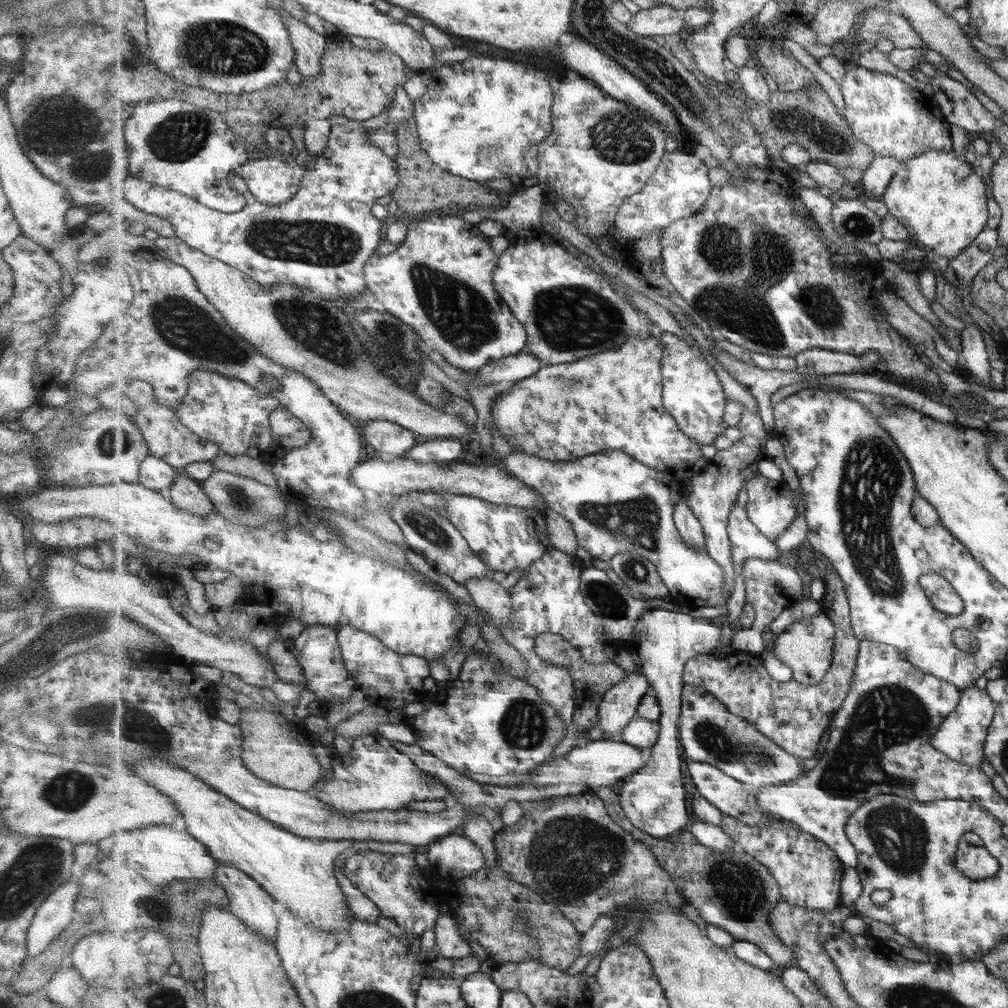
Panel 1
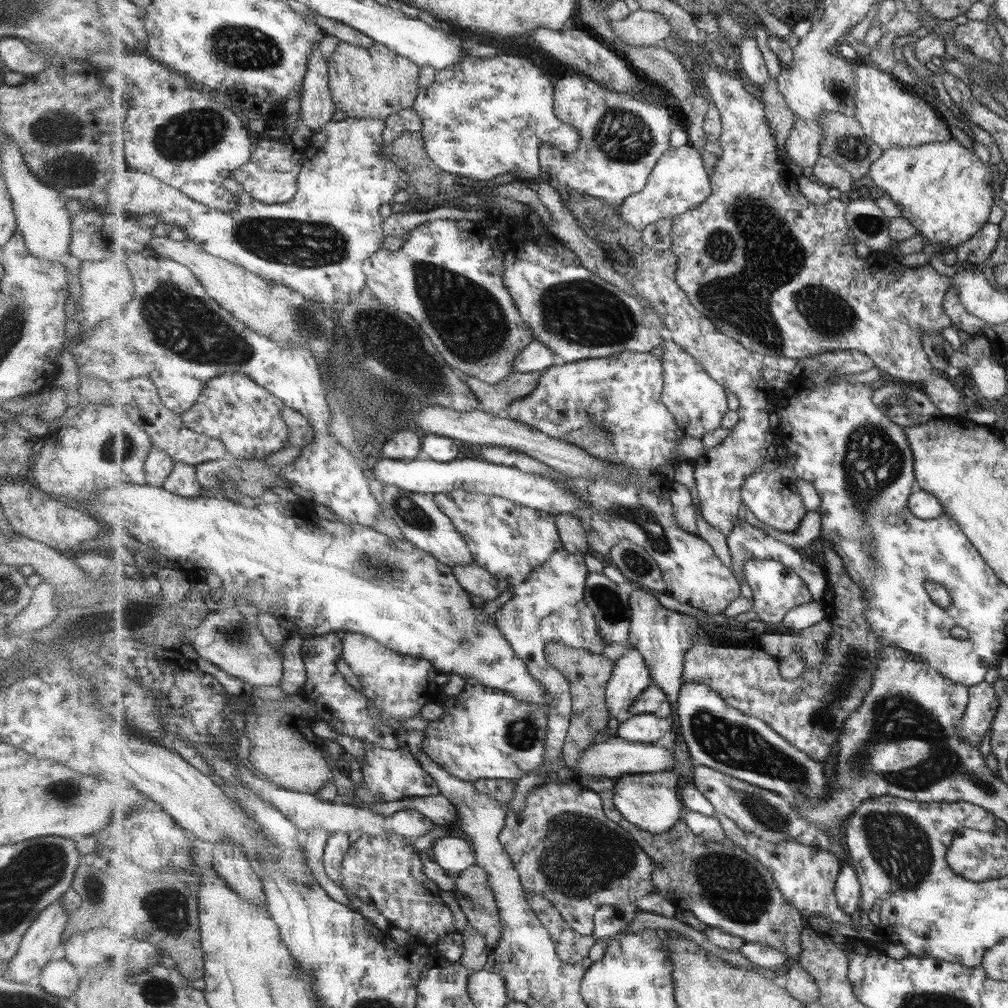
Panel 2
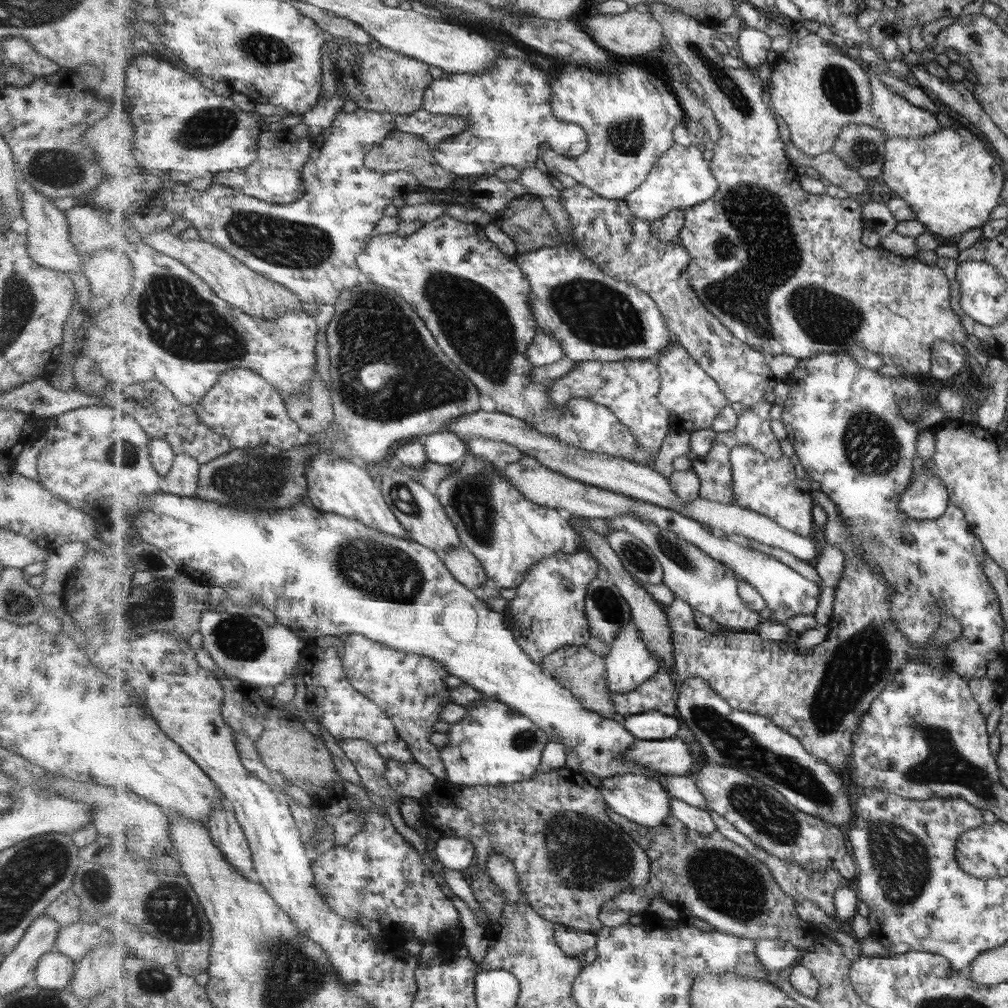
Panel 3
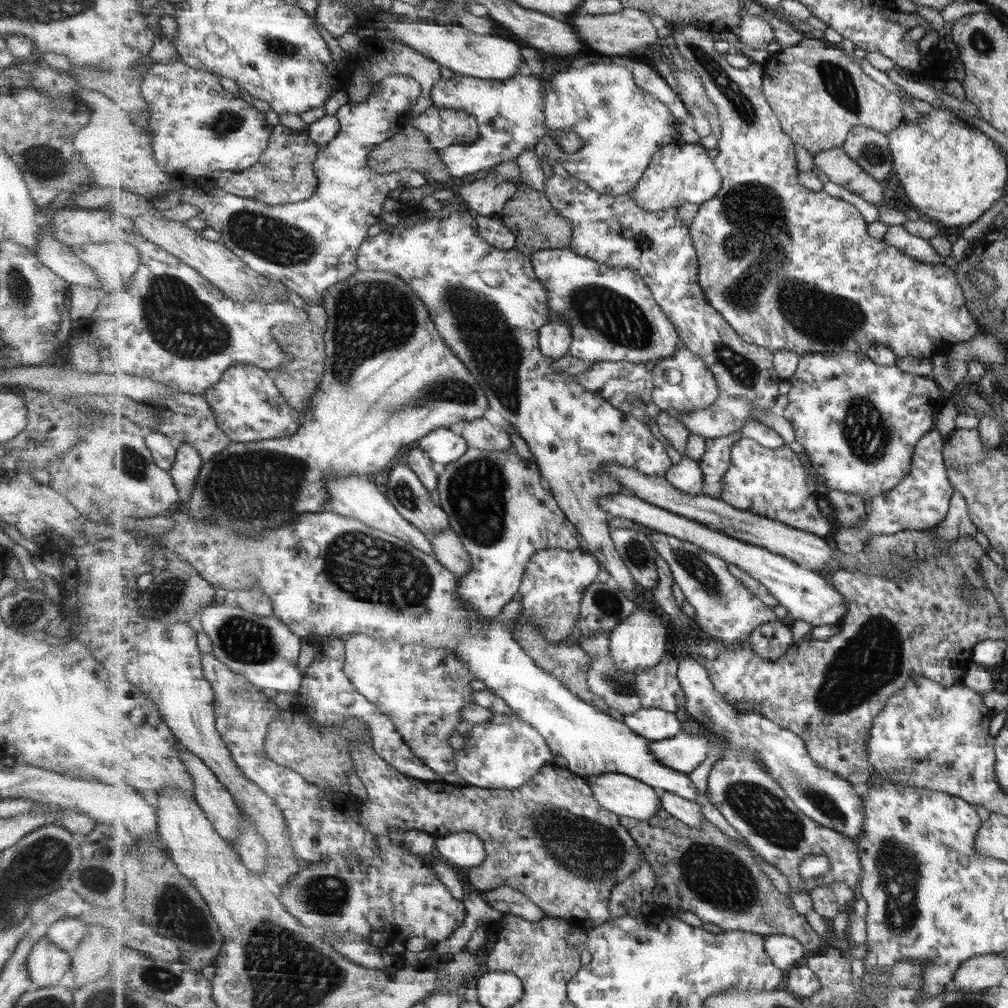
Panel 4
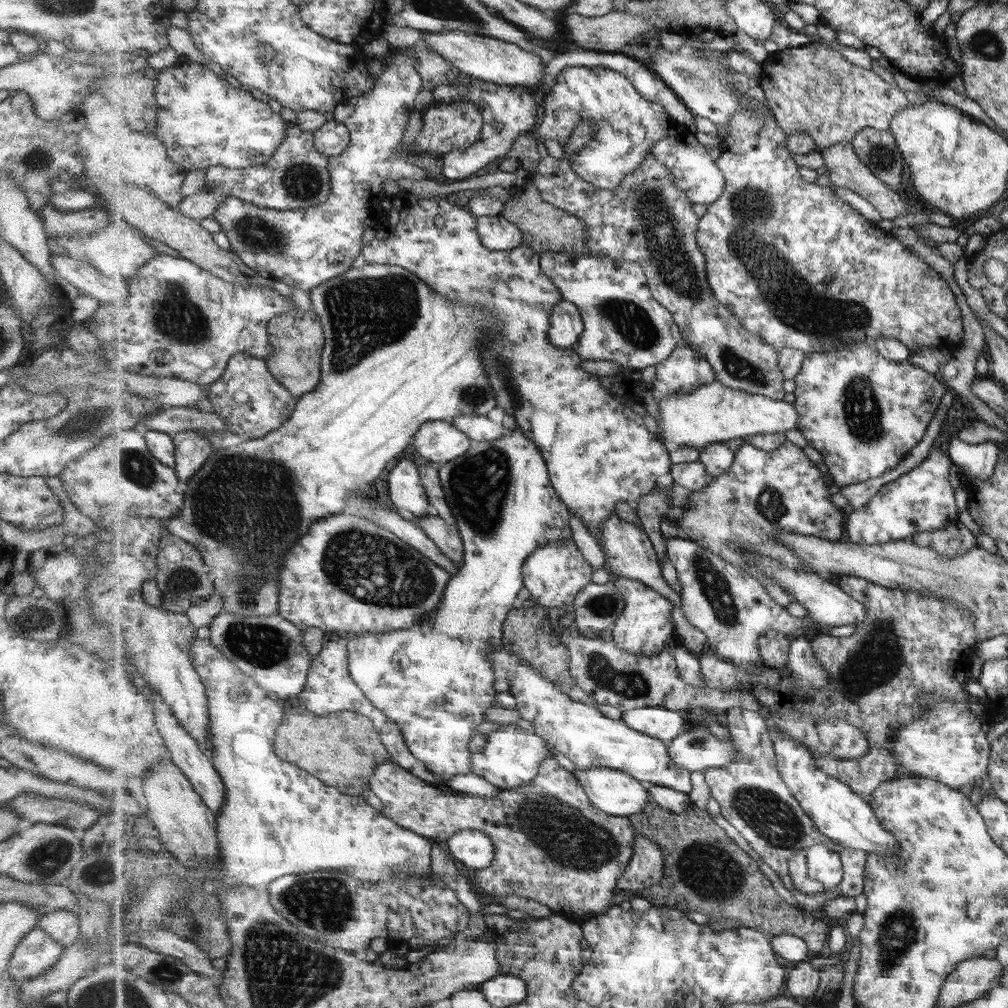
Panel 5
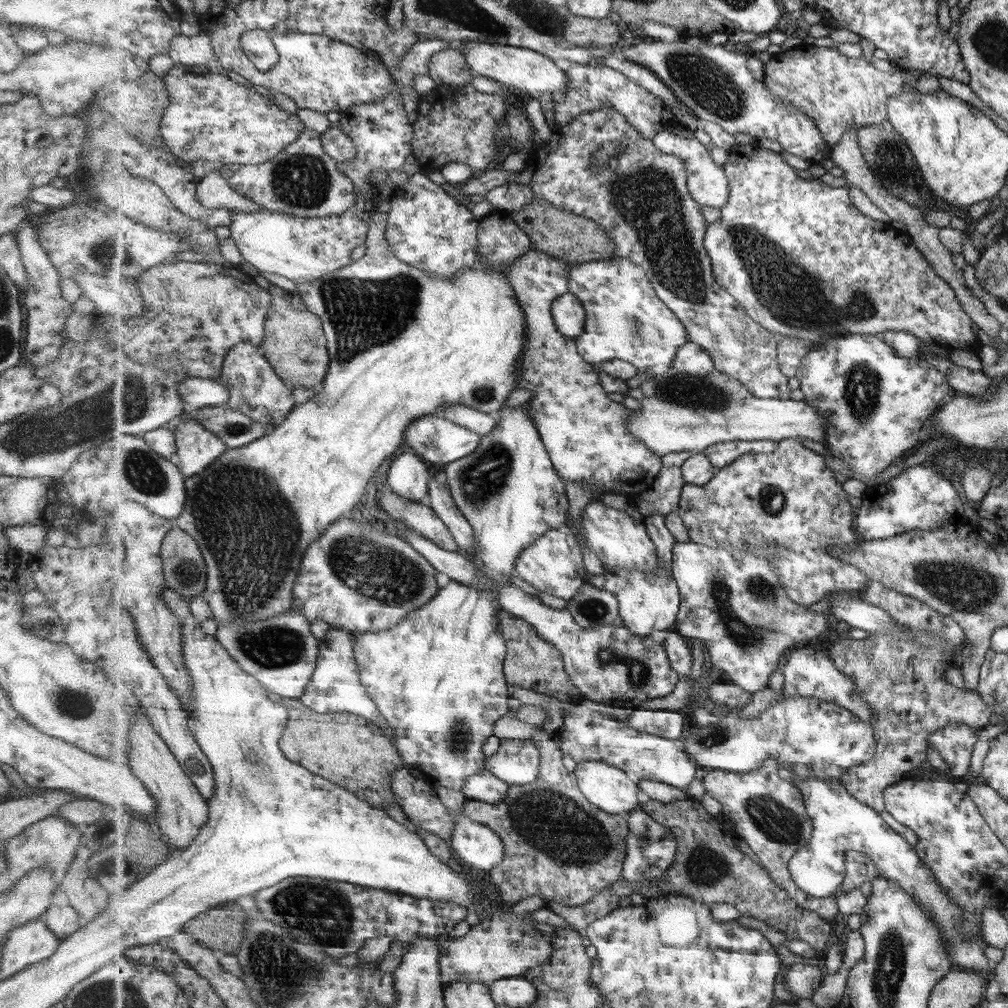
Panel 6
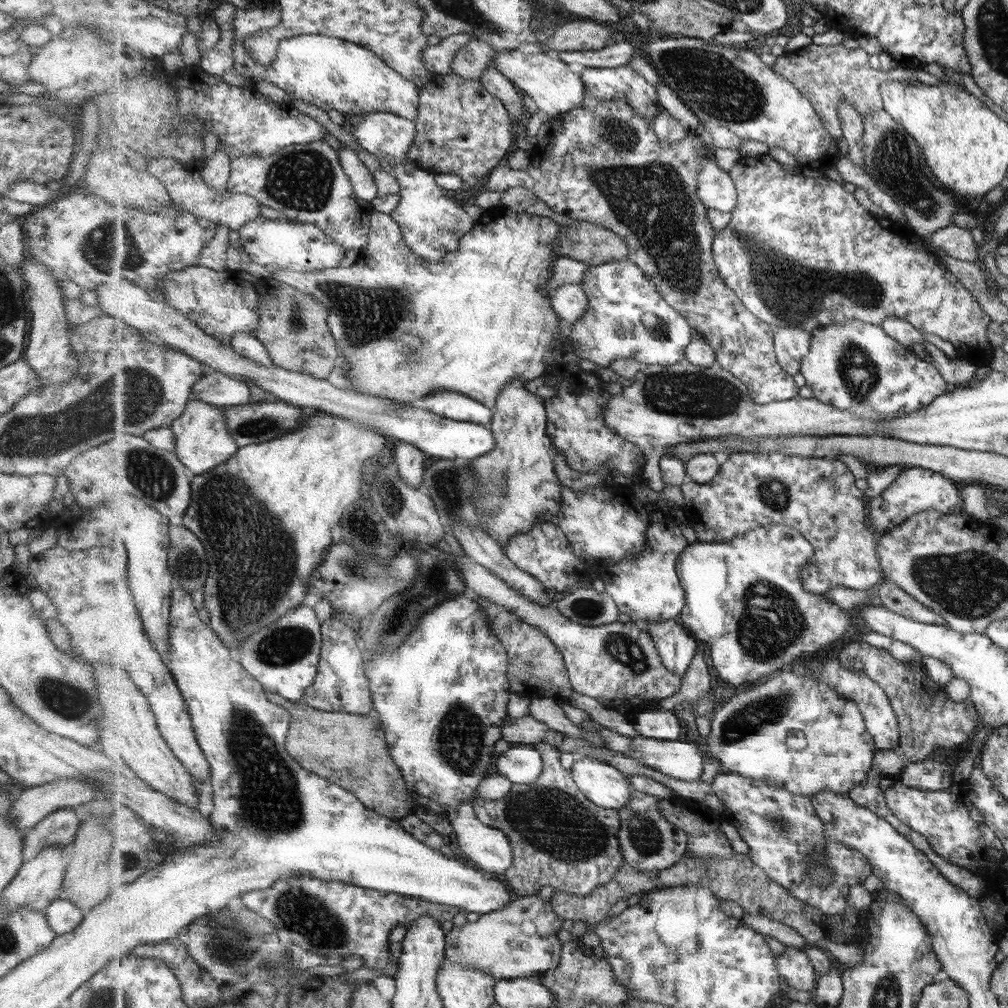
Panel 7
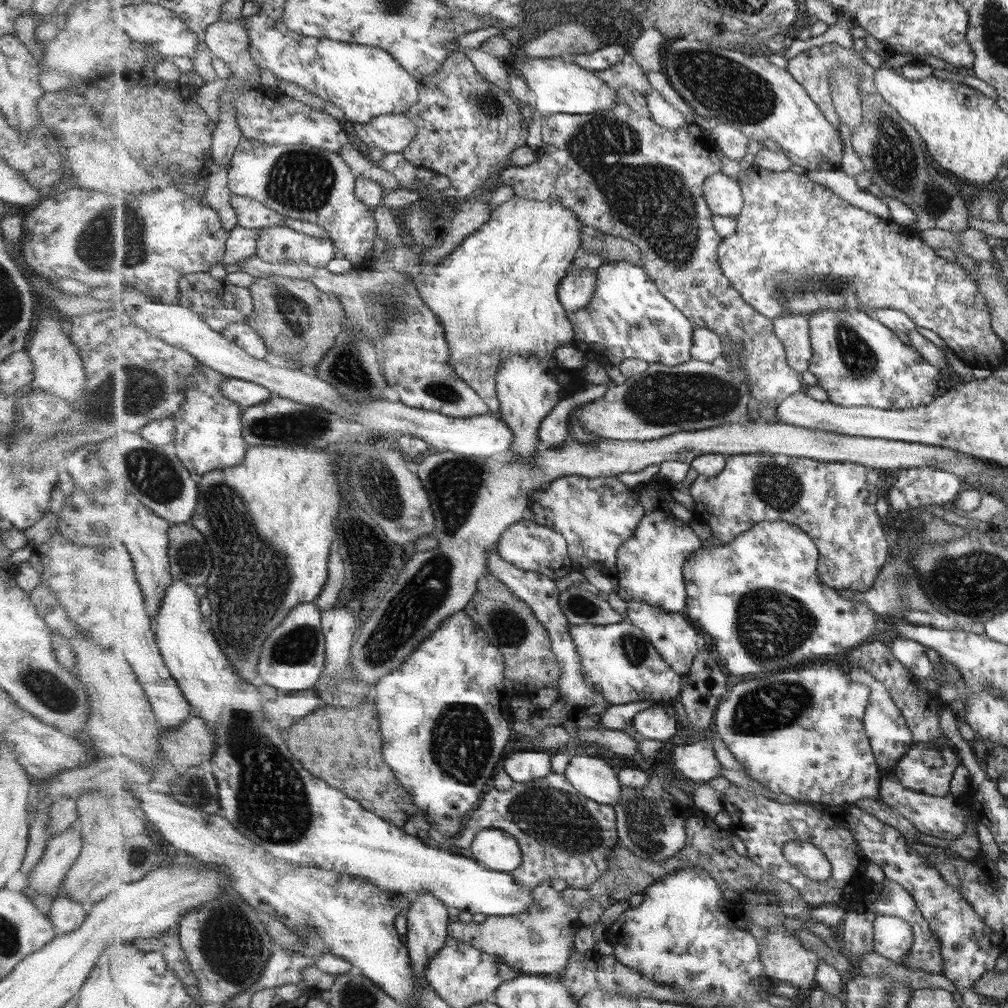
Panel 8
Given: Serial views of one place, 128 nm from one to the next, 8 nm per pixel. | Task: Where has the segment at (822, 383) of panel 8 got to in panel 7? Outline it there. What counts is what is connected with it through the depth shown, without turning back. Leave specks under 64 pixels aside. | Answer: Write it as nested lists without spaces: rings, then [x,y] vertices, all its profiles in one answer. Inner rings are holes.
[[[859,320],[815,329],[809,354],[802,362],[800,373],[805,378],[806,385],[815,392],[816,400],[837,409],[851,411],[864,420],[888,420],[894,414],[921,411],[952,388],[930,360],[917,358],[910,347],[891,339],[883,326],[861,323]]]

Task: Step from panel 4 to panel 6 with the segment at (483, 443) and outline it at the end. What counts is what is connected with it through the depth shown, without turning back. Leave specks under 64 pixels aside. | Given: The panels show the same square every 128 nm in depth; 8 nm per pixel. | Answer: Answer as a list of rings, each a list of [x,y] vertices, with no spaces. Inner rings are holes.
[[[447,405],[447,407],[439,409],[437,415],[473,430],[483,437],[494,432],[495,427],[498,426],[497,420],[493,416],[489,416],[489,413],[481,412],[467,405]]]

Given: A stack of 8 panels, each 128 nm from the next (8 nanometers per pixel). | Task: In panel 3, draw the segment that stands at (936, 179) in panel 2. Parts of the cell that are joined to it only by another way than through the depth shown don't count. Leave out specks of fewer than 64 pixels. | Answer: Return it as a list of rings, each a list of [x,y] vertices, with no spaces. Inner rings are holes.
[[[952,115],[953,124],[943,127],[935,134],[923,138],[889,138],[886,140],[886,159],[883,165],[884,183],[893,190],[914,211],[916,219],[922,222],[928,232],[949,243],[953,236],[971,232],[991,219],[992,212],[1001,202],[1003,176],[1000,156],[989,146],[983,135],[975,132],[961,119]]]

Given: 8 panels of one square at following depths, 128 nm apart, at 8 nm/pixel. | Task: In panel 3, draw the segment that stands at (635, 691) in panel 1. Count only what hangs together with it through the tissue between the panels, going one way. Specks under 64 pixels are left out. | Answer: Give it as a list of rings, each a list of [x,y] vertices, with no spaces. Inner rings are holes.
[[[633,620],[620,629],[612,642],[606,665],[610,692],[631,692],[661,670]]]

